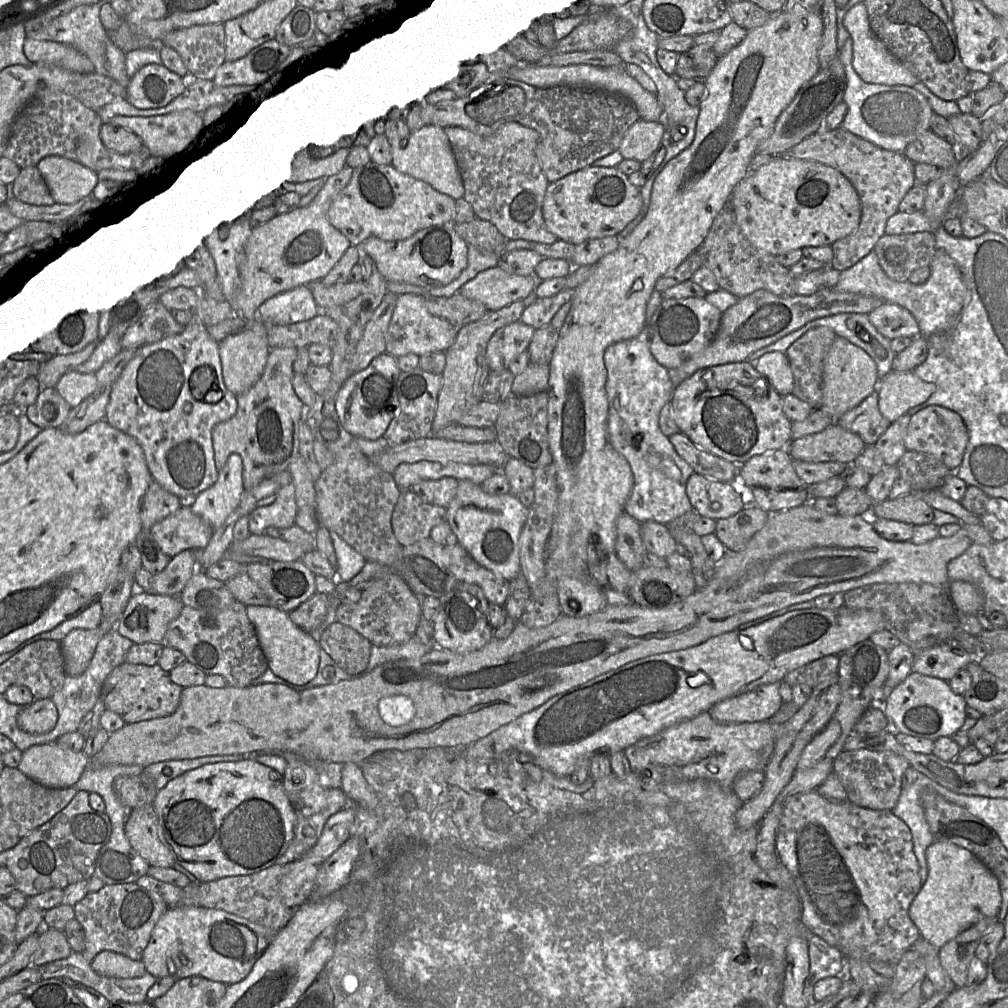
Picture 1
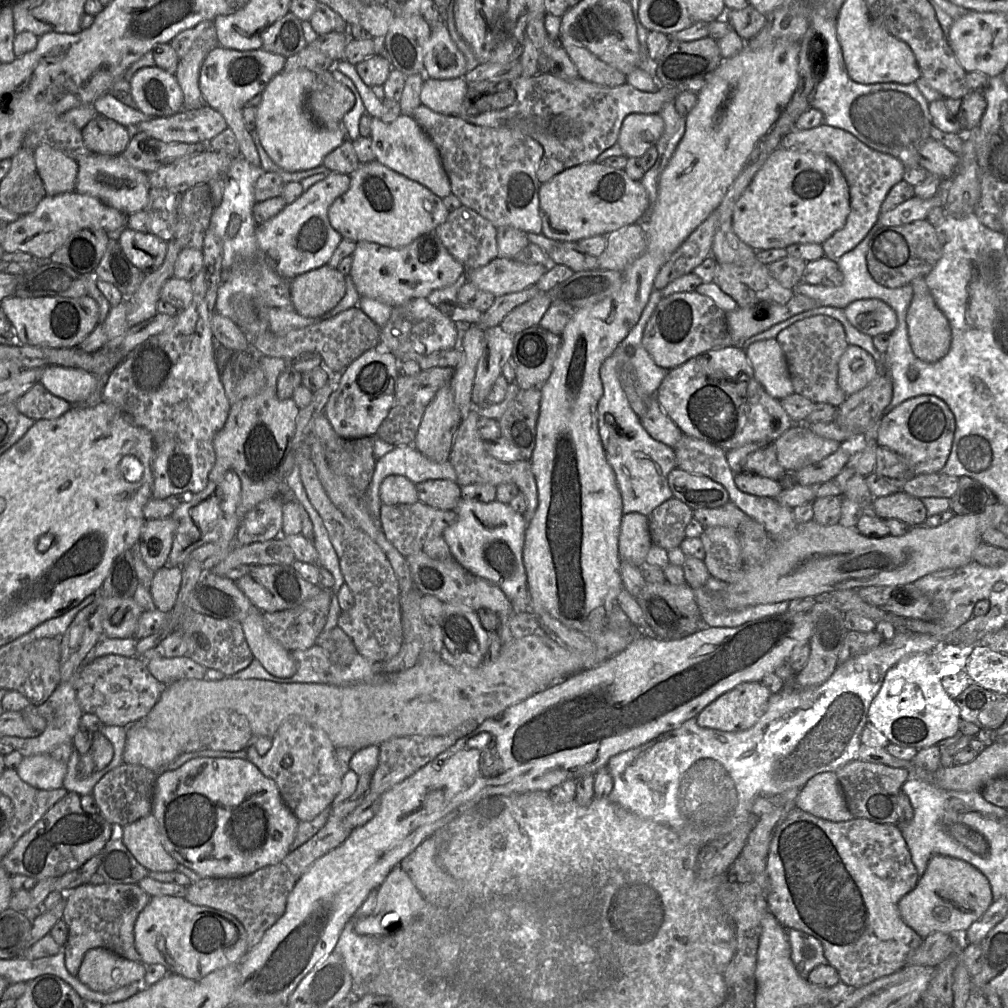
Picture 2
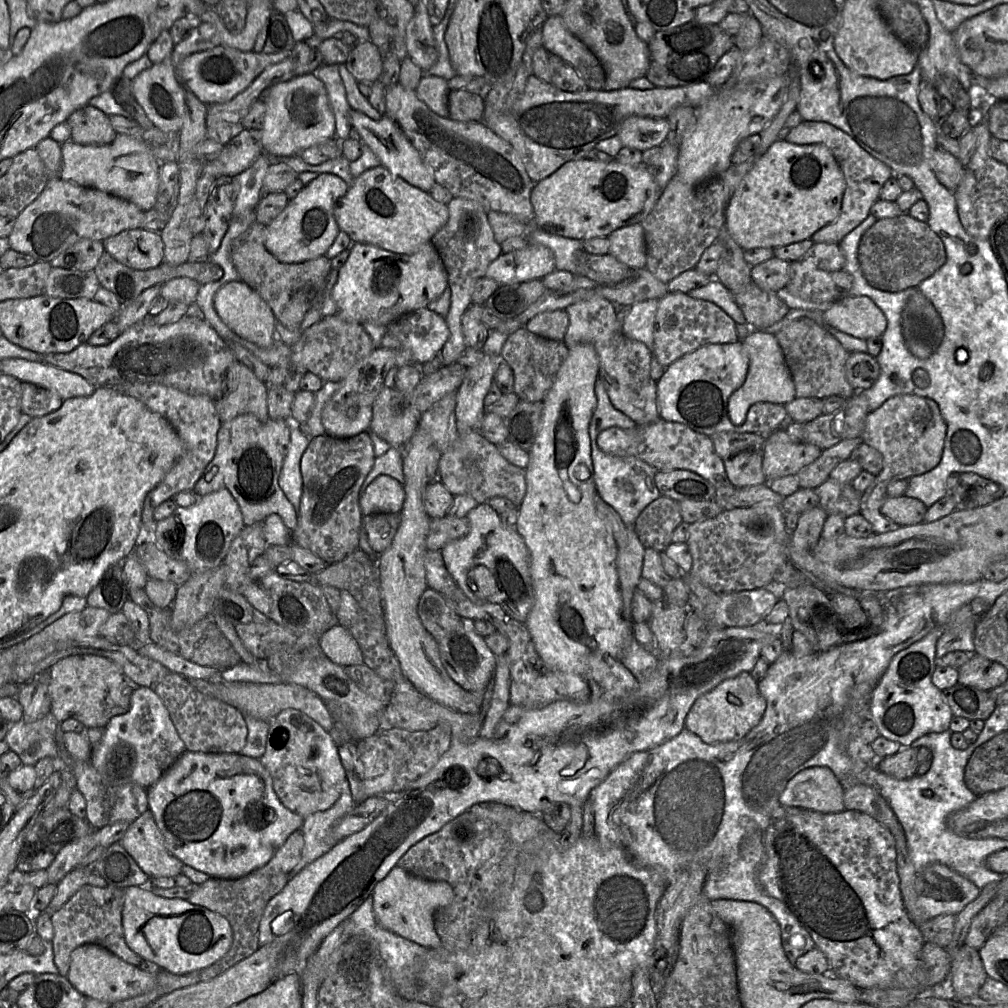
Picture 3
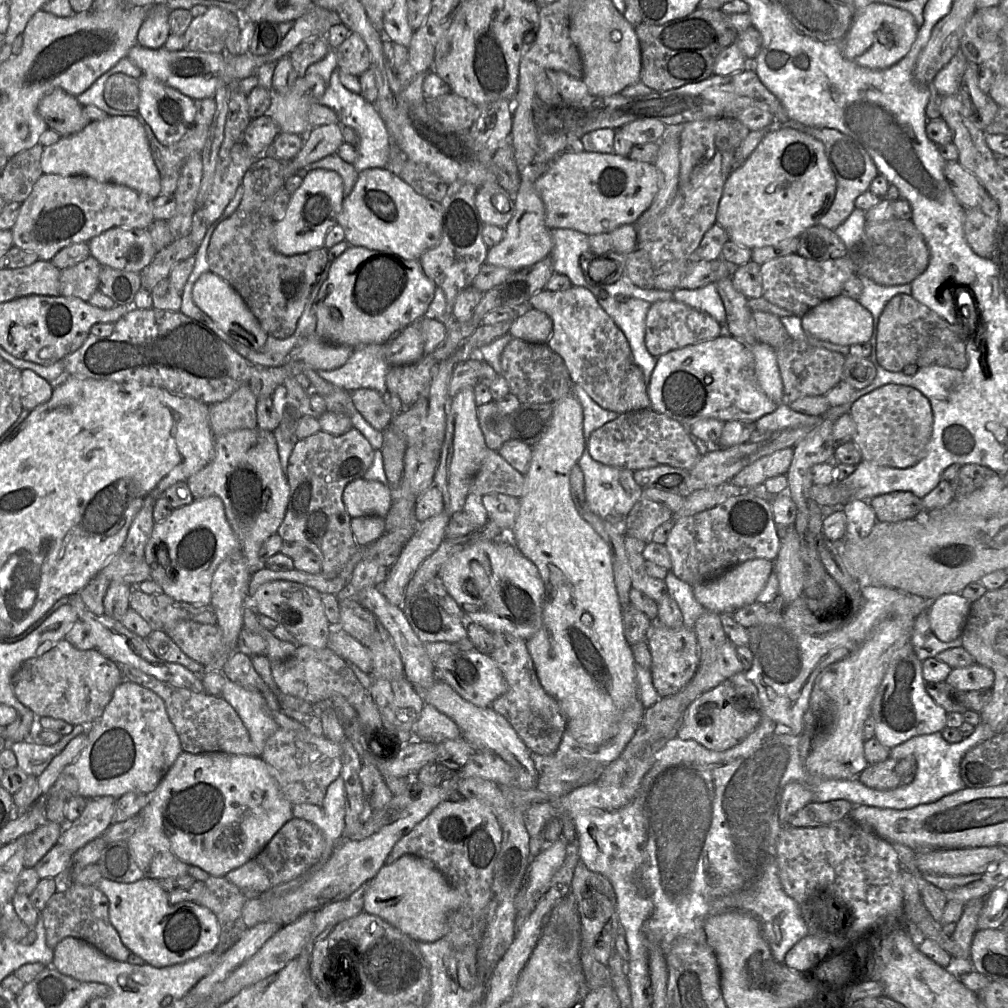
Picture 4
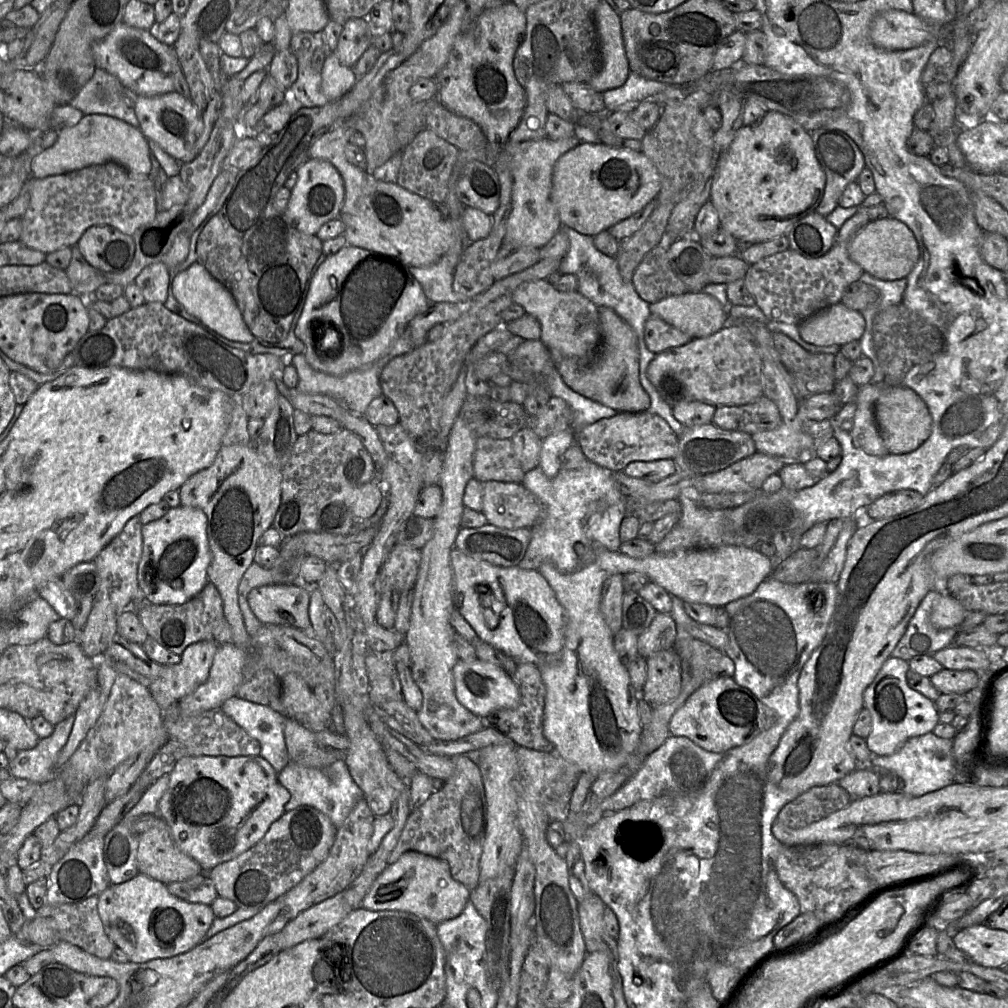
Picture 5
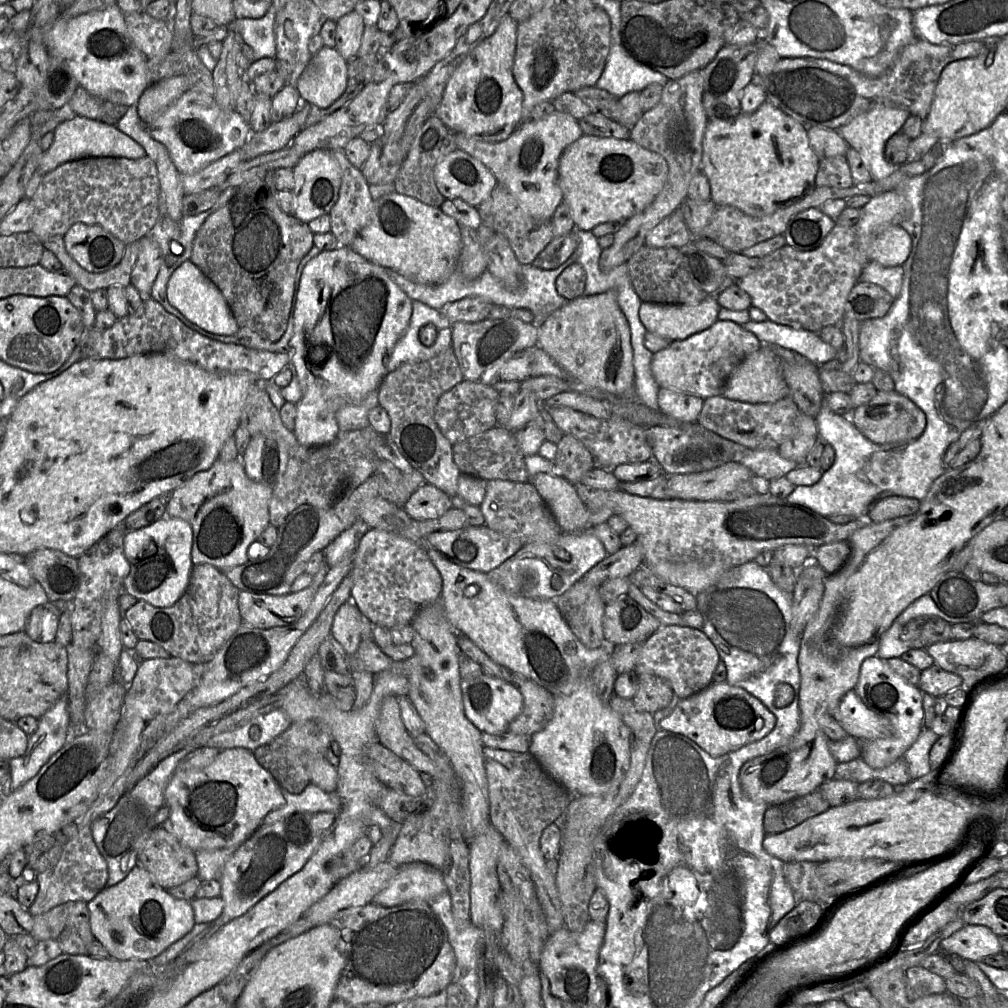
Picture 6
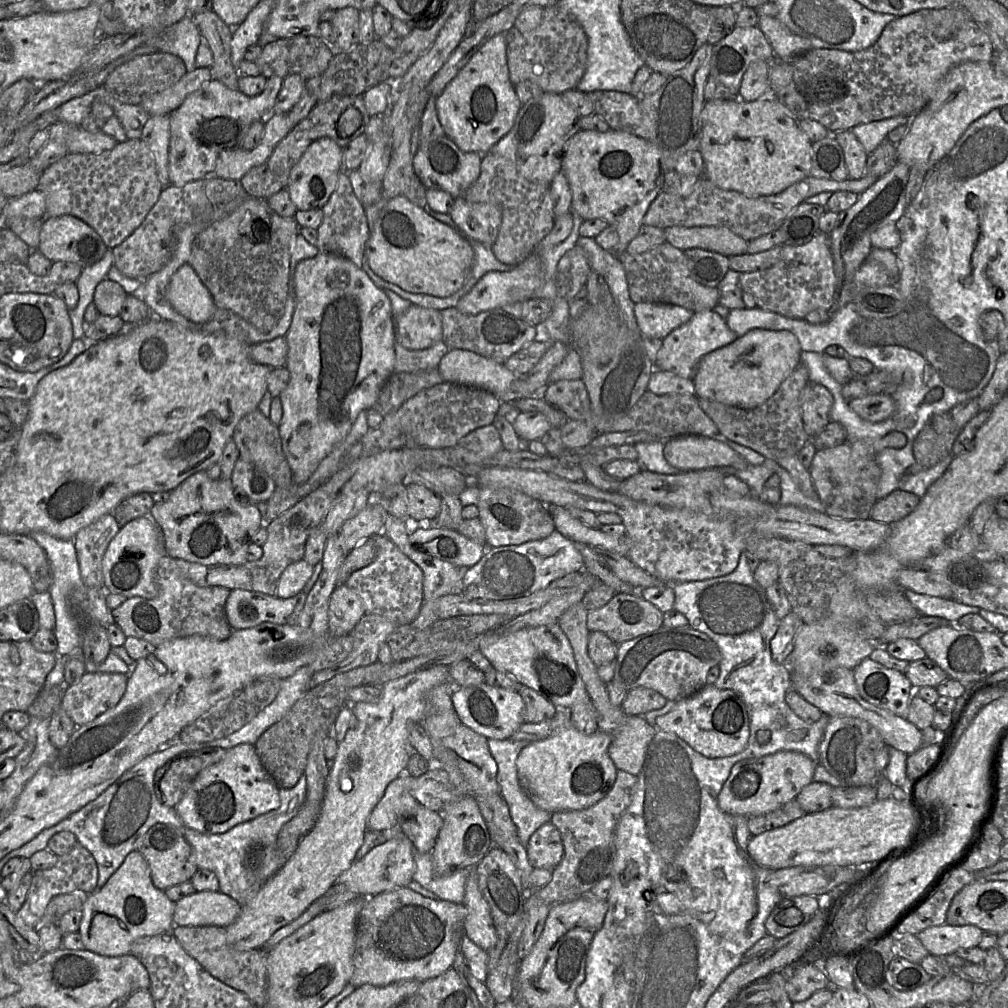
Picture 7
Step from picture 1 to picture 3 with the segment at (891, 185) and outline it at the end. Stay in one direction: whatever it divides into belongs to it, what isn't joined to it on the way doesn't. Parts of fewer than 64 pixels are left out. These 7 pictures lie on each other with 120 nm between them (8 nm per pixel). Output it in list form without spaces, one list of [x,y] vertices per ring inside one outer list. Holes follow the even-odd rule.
[[[802,121],[796,127],[784,131],[782,138],[795,145],[825,145],[843,172],[846,186],[840,214],[834,222],[815,232],[811,238],[814,243],[839,244],[870,215],[872,205],[880,199],[881,188],[889,178],[893,177],[893,171],[861,148],[848,134],[827,122]]]

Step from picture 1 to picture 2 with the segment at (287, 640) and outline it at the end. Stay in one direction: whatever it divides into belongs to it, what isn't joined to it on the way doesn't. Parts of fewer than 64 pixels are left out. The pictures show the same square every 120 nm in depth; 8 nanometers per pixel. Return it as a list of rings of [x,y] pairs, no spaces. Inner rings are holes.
[[[253,610],[242,622],[247,644],[254,656],[272,675],[288,678],[296,672],[296,661],[292,652],[285,649],[268,633],[264,613]]]

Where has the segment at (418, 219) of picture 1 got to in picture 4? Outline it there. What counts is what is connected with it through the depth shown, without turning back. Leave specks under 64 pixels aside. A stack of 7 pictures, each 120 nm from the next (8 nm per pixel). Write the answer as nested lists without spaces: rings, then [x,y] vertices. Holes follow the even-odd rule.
[[[371,168],[358,173],[351,193],[343,200],[337,223],[342,227],[345,241],[349,246],[392,253],[407,260],[419,260],[425,251],[433,248],[440,241],[443,228],[443,207],[439,202],[419,195],[387,168]]]

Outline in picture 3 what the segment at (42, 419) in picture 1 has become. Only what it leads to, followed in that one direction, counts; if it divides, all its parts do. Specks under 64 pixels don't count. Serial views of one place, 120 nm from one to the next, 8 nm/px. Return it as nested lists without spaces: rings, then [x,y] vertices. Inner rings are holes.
[[[22,382],[22,413],[32,418],[43,416],[60,408],[62,402],[57,393],[33,383]]]

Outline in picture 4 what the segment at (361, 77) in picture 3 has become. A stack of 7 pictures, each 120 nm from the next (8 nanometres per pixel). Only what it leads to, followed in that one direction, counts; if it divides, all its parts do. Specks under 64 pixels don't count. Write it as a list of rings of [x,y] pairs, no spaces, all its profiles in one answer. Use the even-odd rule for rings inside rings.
[[[351,32],[346,40],[336,49],[338,68],[348,74],[359,77],[371,68],[372,60],[369,49],[362,37]]]

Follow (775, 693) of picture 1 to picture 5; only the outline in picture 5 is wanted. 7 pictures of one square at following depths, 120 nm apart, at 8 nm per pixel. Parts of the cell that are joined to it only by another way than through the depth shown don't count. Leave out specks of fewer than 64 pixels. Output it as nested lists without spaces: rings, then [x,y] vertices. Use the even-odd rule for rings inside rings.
[[[733,677],[714,678],[698,688],[674,713],[669,722],[672,736],[683,736],[702,749],[722,753],[752,741],[761,732],[771,728],[777,720],[777,713],[764,705],[749,689],[738,685]]]

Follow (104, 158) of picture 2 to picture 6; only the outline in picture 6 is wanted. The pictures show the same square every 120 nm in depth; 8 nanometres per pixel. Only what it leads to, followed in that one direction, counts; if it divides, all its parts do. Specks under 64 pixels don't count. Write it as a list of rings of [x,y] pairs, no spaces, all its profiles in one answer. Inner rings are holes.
[[[79,115],[60,123],[55,128],[54,134],[55,138],[51,147],[42,154],[38,165],[38,170],[44,174],[53,171],[61,164],[84,157],[139,159],[147,155],[139,143],[121,132],[116,126]]]

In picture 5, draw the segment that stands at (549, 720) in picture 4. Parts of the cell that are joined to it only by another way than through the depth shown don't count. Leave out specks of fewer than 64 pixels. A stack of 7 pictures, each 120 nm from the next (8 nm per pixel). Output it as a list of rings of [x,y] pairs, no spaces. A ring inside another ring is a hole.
[[[504,653],[504,671],[517,686],[520,702],[517,707],[498,709],[488,716],[487,723],[508,737],[517,747],[524,747],[538,752],[552,752],[551,743],[543,735],[543,714],[546,688],[542,681],[539,667],[529,662],[513,658]]]

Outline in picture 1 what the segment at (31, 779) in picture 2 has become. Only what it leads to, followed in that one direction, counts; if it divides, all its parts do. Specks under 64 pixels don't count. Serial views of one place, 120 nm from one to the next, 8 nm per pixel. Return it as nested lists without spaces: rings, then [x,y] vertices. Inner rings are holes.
[[[52,742],[23,751],[17,768],[45,787],[69,788],[74,787],[89,764],[90,758],[82,751],[74,752]]]

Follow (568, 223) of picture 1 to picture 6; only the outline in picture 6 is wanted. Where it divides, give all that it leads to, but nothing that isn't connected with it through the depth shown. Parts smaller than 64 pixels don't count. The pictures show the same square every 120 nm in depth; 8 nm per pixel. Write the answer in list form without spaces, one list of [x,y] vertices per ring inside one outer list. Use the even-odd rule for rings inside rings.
[[[583,134],[561,154],[558,164],[558,183],[563,202],[568,206],[575,229],[589,231],[607,221],[623,223],[642,212],[660,193],[668,176],[668,165],[658,153],[649,151],[633,140],[602,138]]]

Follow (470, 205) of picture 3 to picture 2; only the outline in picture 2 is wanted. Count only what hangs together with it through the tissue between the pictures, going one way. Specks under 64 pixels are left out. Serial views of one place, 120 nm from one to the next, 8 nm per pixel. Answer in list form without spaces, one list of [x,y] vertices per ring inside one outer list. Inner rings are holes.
[[[462,205],[451,211],[441,225],[434,230],[451,256],[464,266],[464,273],[485,266],[499,257],[497,246],[497,228],[478,212]]]

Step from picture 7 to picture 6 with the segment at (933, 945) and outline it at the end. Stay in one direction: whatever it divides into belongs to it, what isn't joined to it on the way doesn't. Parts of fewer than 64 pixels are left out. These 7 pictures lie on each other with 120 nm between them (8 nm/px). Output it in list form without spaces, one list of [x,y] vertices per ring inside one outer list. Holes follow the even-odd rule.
[[[965,925],[942,940],[940,952],[954,954],[962,960],[982,962],[990,955],[1001,953],[999,936],[991,929],[980,925]]]

